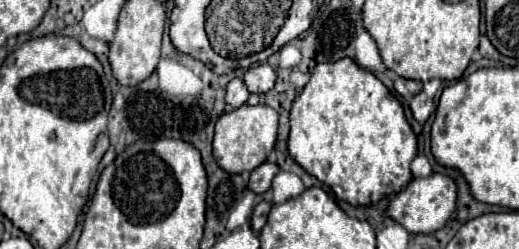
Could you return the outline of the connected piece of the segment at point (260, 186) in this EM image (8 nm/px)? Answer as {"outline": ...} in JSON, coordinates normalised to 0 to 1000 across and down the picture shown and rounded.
{"outline":[[[507,651],[503,667],[495,667],[487,691],[484,691],[484,715],[480,715],[480,763],[495,771],[495,779],[507,779],[522,755],[522,723],[530,715],[530,699],[538,691],[541,675],[534,659],[522,659],[522,651]]]}

